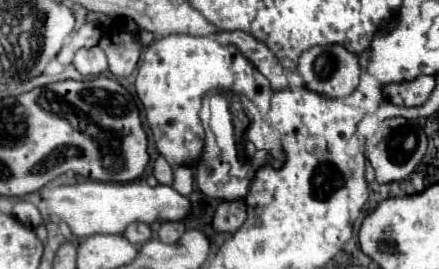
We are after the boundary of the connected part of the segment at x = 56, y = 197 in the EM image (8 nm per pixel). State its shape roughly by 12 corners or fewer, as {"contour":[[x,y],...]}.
{"contour":[[56,186],[50,216],[76,238],[172,222],[190,202],[172,186]]}

